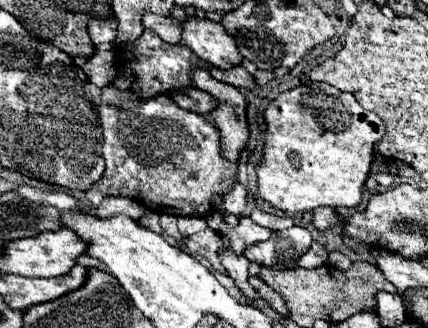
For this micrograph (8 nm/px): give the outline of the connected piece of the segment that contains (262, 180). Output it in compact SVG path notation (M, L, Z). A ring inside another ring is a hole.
M314 81L310 85L298 85L290 91L280 93L264 111L266 133L262 161L256 165L258 195L274 209L286 215L312 211L320 205L326 207L356 207L362 199L364 181L372 163L374 143L384 135L380 117L366 111L350 93L344 93L328 83Z

